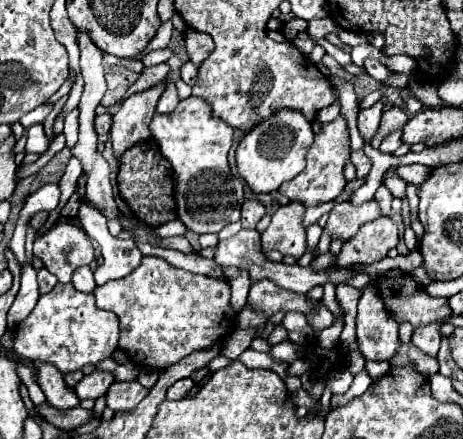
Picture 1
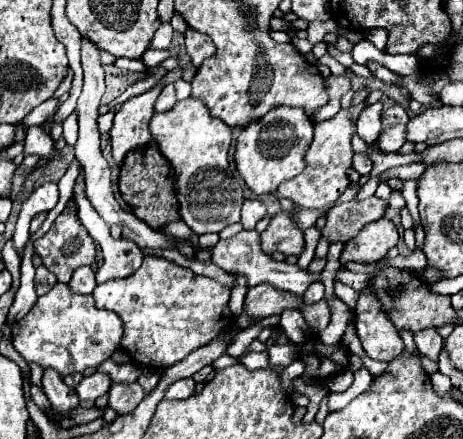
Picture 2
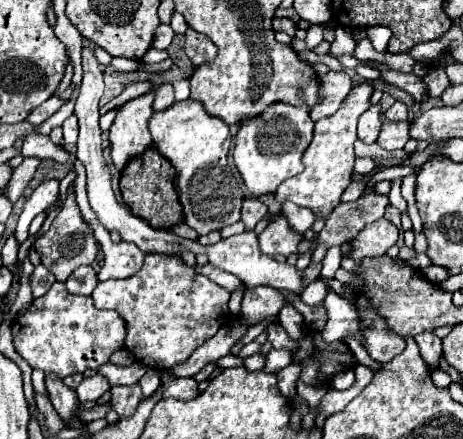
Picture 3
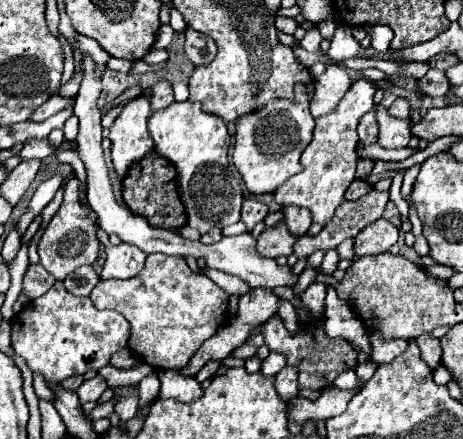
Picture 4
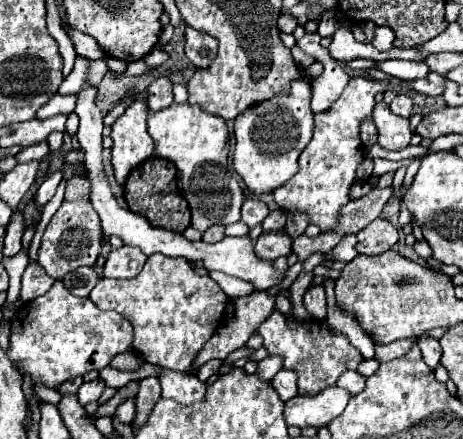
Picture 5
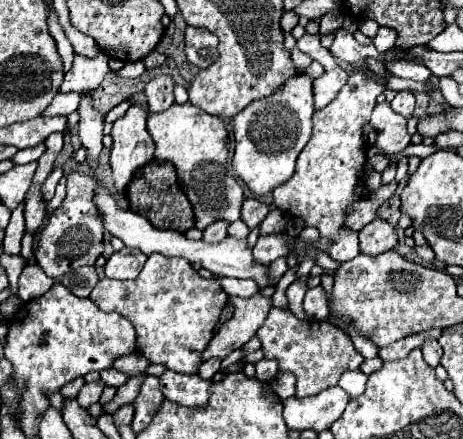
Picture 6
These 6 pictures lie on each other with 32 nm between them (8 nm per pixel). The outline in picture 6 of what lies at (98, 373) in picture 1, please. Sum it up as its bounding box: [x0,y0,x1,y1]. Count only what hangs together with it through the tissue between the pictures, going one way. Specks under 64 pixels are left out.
[76,380,104,408]

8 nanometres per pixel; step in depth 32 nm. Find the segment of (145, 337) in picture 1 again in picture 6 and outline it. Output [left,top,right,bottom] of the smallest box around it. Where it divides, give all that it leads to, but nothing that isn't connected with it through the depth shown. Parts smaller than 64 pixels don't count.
[92,256,228,374]

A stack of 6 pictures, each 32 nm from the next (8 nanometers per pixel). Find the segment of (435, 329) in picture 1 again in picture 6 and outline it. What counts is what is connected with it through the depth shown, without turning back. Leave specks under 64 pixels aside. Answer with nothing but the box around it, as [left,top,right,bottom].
[420,340,442,368]

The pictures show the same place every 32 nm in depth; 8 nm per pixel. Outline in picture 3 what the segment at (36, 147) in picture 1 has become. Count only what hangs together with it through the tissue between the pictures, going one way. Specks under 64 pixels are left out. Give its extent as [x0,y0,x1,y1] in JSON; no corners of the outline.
[22,134,68,162]

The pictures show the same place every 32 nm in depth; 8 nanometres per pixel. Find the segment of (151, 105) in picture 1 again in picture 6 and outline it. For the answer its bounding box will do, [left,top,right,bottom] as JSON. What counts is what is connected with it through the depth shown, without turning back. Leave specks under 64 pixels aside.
[110,104,154,196]

